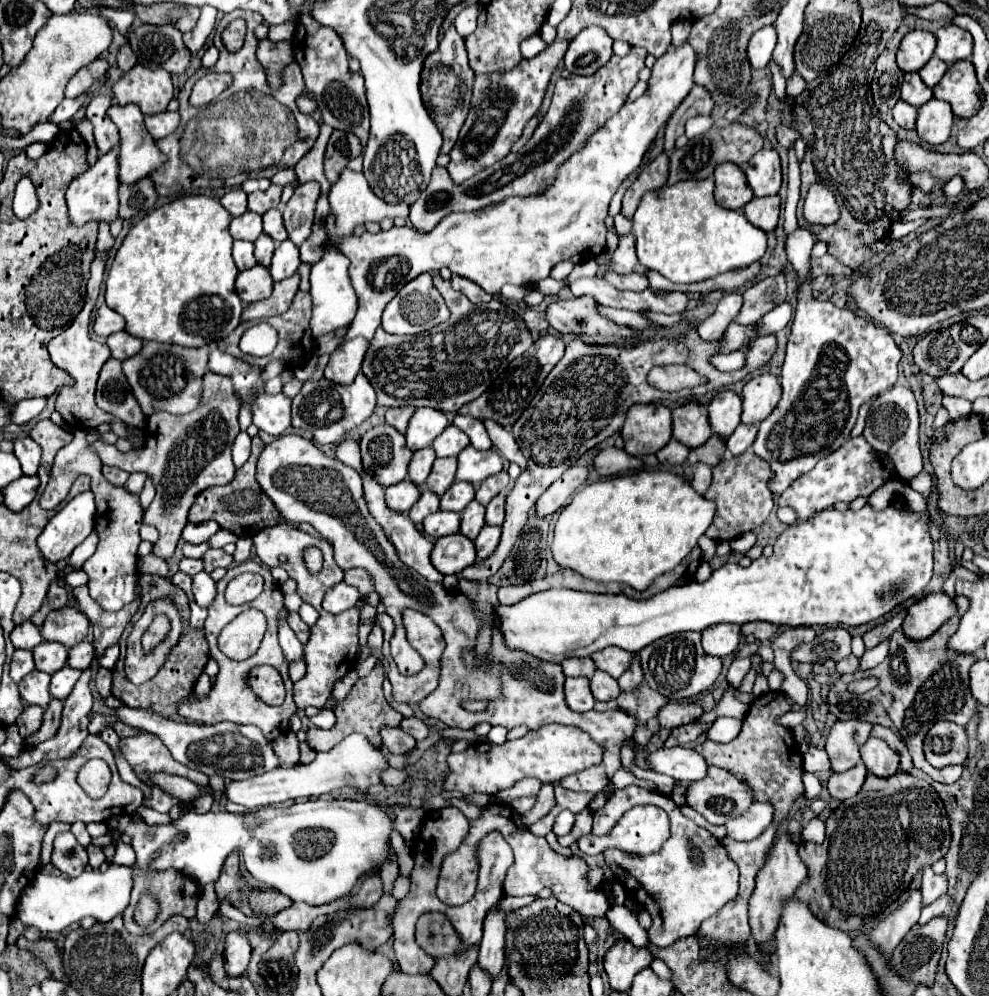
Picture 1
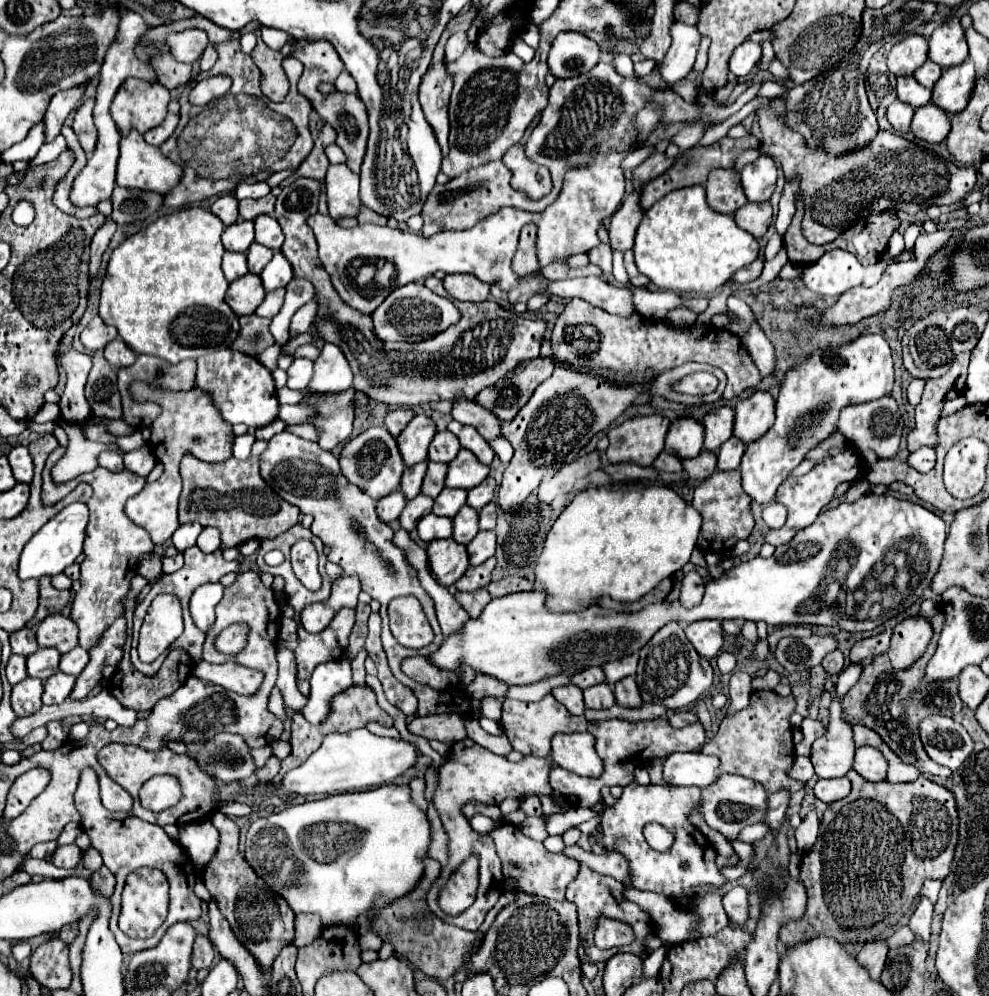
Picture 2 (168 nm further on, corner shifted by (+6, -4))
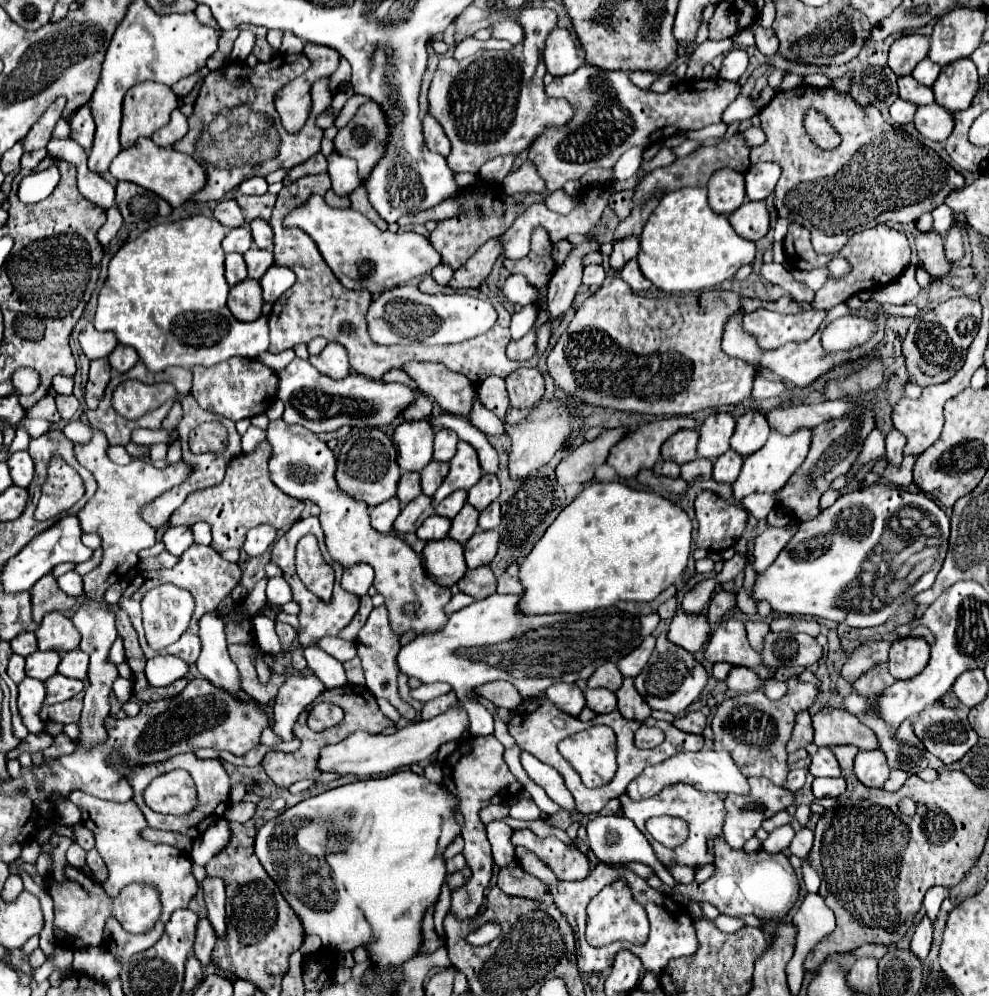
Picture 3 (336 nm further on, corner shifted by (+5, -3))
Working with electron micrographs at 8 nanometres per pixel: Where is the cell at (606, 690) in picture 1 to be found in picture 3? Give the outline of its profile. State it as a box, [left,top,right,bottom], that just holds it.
[586,689,616,713]

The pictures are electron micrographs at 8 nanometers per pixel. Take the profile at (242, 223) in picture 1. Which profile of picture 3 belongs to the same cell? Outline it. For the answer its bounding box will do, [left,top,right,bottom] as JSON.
[222,227,252,253]

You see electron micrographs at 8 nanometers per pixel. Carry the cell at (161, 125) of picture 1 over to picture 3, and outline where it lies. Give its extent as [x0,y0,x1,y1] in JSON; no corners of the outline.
[152,109,188,147]

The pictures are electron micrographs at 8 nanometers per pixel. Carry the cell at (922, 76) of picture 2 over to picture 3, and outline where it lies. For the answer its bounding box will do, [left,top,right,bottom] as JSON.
[912,57,942,87]

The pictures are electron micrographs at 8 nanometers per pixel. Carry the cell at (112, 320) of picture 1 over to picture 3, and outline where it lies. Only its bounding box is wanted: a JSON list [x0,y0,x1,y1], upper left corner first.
[78,325,116,359]

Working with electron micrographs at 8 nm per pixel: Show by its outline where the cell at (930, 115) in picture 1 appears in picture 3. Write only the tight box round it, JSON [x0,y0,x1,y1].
[914,103,952,141]

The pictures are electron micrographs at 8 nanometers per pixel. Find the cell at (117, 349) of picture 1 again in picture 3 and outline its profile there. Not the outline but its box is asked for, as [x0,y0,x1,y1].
[108,345,138,373]

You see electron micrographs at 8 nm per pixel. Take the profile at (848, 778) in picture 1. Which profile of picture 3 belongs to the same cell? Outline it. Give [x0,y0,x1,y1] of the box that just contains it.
[812,777,846,799]

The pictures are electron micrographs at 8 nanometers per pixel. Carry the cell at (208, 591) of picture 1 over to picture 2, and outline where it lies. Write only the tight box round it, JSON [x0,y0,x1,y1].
[189,584,223,632]

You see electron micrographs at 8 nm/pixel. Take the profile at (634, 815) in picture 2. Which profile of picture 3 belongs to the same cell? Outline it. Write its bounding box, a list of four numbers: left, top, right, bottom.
[620,783,726,867]

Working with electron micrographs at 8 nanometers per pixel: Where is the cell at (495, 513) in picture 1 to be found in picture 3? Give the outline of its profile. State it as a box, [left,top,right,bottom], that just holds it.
[478,501,500,531]

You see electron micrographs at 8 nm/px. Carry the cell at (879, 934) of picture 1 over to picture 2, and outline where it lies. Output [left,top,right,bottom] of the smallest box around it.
[857,940,889,980]

